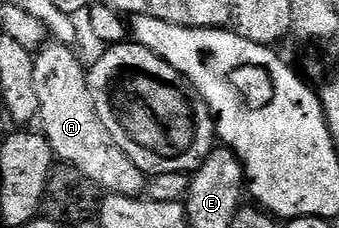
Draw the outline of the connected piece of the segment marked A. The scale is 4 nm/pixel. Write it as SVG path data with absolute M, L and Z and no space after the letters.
M52 41L34 55L33 88L37 88L39 105L38 125L41 133L49 140L51 151L60 163L76 166L82 174L89 176L100 191L120 194L130 198L140 197L146 191L148 179L143 170L117 148L109 136L105 124L93 108L93 96L87 83L88 67L83 66L76 51L70 46Z

